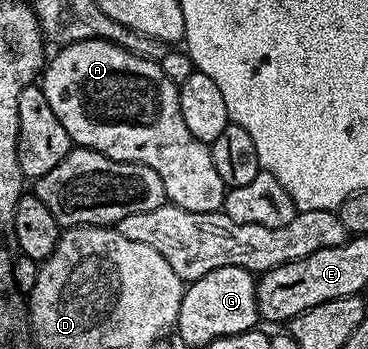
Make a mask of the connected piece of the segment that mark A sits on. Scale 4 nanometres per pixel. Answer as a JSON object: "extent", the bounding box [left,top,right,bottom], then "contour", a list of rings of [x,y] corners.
{"extent":[42,40,226,212],"contour":[[[83,40],[63,45],[56,57],[47,61],[42,72],[42,87],[50,110],[58,114],[58,122],[66,126],[66,134],[73,145],[101,152],[111,160],[127,164],[145,164],[162,178],[165,197],[182,210],[191,212],[219,212],[224,206],[226,186],[214,170],[211,147],[203,144],[182,122],[180,90],[170,82],[162,66],[138,54],[130,54],[122,46],[105,40]]]}

